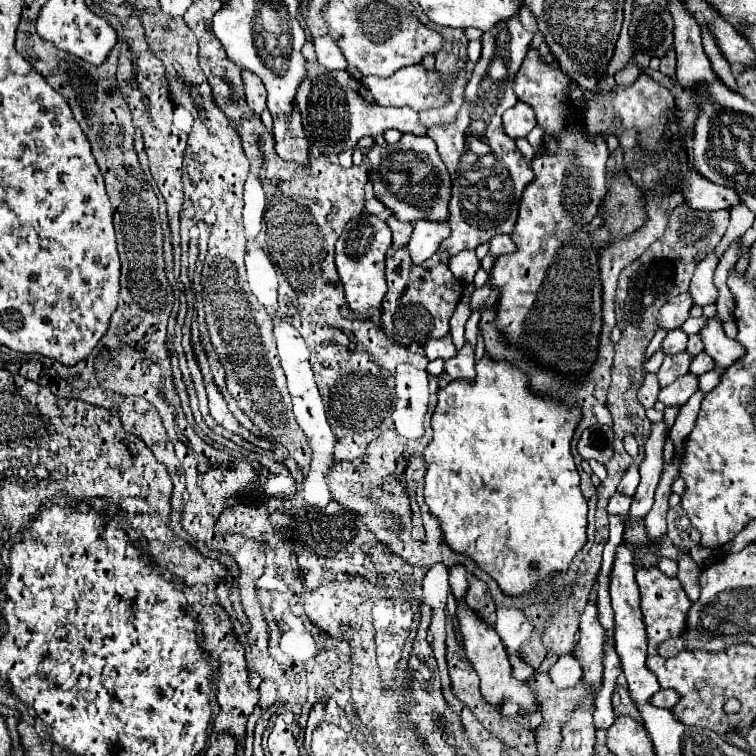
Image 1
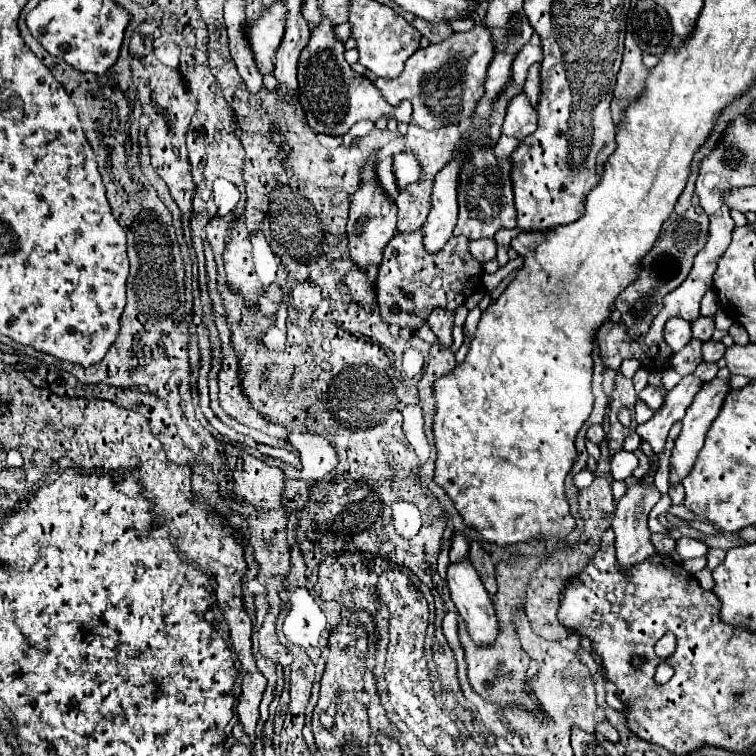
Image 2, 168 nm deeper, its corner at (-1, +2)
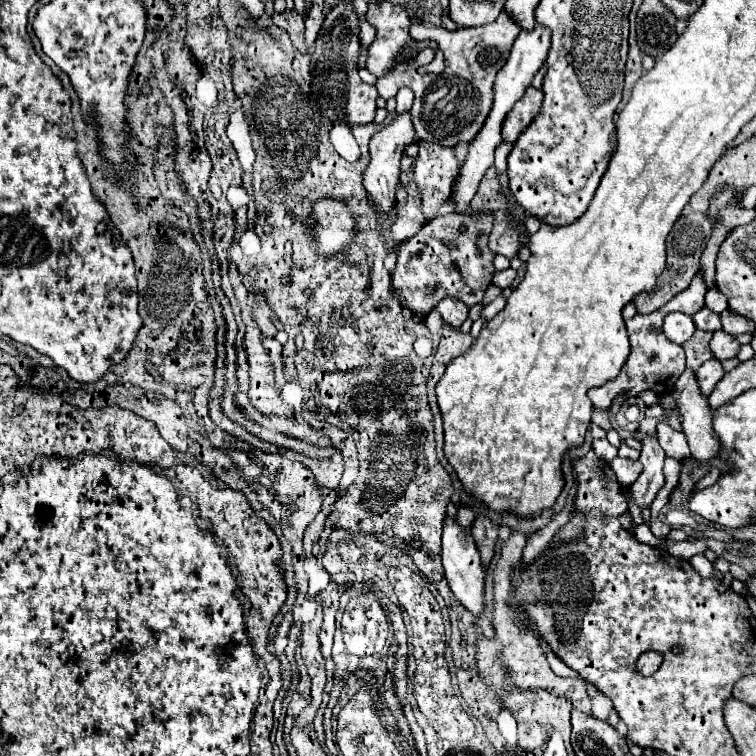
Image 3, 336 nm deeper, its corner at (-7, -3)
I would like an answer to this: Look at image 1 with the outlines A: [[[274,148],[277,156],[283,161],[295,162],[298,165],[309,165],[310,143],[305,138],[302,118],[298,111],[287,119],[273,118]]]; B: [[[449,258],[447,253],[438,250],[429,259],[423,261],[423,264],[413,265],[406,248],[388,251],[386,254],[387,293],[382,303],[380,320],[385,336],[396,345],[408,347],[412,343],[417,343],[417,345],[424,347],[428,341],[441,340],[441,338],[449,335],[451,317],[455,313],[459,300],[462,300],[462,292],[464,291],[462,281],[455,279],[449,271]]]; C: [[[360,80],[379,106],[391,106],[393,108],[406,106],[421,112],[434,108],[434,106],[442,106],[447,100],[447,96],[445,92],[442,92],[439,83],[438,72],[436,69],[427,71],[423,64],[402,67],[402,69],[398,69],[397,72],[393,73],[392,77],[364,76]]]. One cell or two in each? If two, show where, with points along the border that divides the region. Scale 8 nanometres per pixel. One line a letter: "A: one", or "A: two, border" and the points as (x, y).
A: one
B: one
C: one

